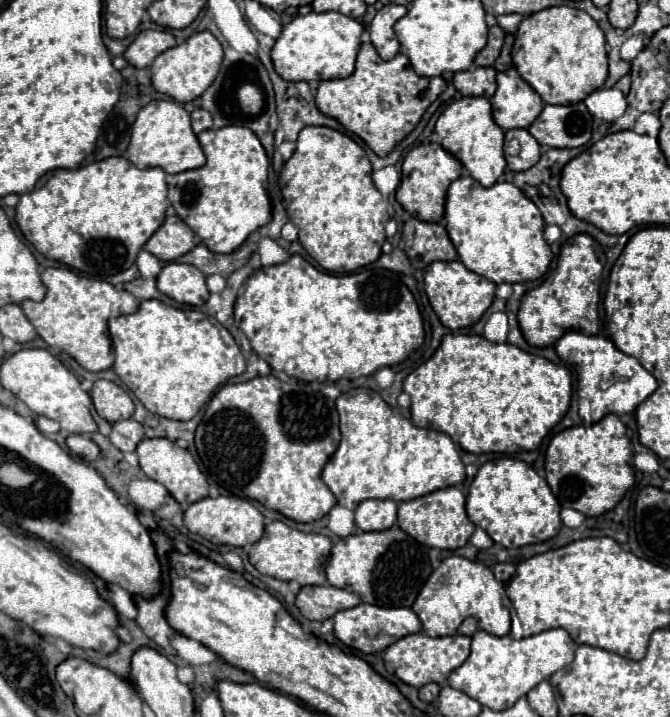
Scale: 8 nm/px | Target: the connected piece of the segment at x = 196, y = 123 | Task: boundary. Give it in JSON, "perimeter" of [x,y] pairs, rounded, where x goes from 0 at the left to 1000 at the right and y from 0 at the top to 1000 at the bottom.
{"perimeter":[[[294,151],[288,159],[285,159],[285,173],[288,173],[288,184],[297,187],[303,181],[312,181],[318,176],[318,165],[309,153],[300,153]]]}

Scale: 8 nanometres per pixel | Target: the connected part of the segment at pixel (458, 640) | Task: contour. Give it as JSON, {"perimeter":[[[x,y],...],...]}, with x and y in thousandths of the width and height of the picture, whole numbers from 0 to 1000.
{"perimeter":[[[631,881],[622,884],[610,884],[599,893],[593,893],[590,898],[584,898],[575,912],[575,932],[581,940],[590,940],[599,951],[616,957],[616,960],[628,960],[640,951],[652,951],[652,954],[664,954],[670,940],[685,932],[697,915],[700,915],[700,901],[703,901],[703,890],[700,887],[661,887],[661,890],[643,890]]]}

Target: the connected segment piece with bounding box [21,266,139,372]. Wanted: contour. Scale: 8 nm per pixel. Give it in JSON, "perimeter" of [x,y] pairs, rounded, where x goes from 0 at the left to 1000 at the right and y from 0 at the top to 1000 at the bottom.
{"perimeter":[[[99,371],[75,372],[61,382],[70,410],[61,421],[37,418],[31,430],[58,469],[91,491],[109,497],[127,516],[163,516],[172,505],[160,446],[166,441],[199,438],[207,432],[207,418],[190,404],[175,404],[155,389],[122,385]]]}

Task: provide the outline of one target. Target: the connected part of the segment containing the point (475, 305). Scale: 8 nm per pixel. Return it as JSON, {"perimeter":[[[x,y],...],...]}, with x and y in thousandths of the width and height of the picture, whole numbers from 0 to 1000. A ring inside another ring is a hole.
{"perimeter":[[[685,363],[646,365],[634,382],[634,407],[640,413],[640,421],[649,432],[649,438],[661,449],[661,455],[667,455],[673,460],[685,460],[685,457],[706,455],[724,438],[724,432],[733,427],[733,421],[739,416],[739,396],[730,393],[727,388],[697,377]]]}

